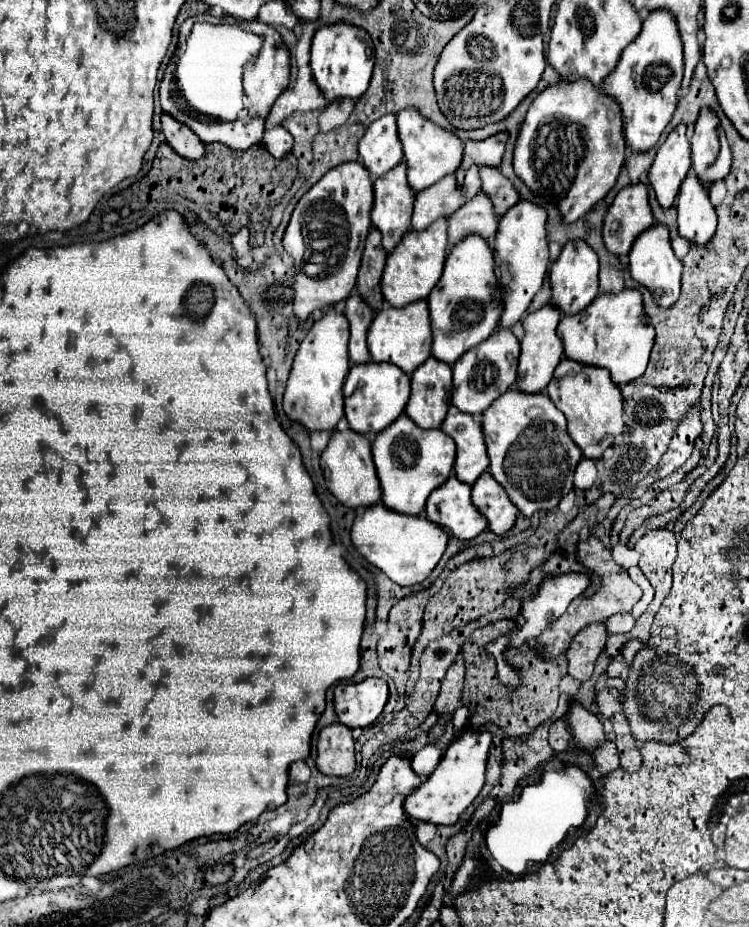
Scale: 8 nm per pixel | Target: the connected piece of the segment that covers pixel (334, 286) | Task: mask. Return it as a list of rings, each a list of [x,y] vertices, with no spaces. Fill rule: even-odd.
[[[341,163],[333,167],[311,191],[307,191],[293,209],[291,221],[283,235],[283,247],[295,261],[295,275],[293,275],[293,313],[299,323],[305,323],[313,311],[331,309],[335,303],[347,299],[357,283],[357,271],[361,265],[363,241],[371,229],[369,211],[373,207],[373,183],[369,179],[367,169],[361,163]]]

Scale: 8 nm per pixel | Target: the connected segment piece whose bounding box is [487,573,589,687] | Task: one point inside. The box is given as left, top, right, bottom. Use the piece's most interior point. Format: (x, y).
(556, 593)

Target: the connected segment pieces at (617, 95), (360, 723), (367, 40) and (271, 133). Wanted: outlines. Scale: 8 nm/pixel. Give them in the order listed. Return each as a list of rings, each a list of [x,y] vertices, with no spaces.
[[[651,11],[643,21],[639,37],[625,47],[619,65],[603,81],[601,89],[613,97],[623,113],[623,137],[631,151],[649,151],[669,125],[677,107],[677,91],[683,79],[683,49],[673,15],[667,11]]]
[[[365,679],[361,683],[339,683],[335,687],[335,713],[347,727],[369,727],[381,715],[389,697],[383,679]]]
[[[337,23],[329,27],[317,29],[311,45],[311,71],[317,87],[321,89],[323,97],[331,103],[335,99],[351,99],[359,101],[359,97],[367,91],[371,75],[373,75],[373,43],[371,37],[347,23]]]
[[[279,125],[279,127],[273,127],[273,129],[265,131],[263,145],[267,147],[267,151],[271,155],[275,155],[279,159],[279,157],[287,155],[293,149],[293,137],[291,137],[291,133],[285,127]]]

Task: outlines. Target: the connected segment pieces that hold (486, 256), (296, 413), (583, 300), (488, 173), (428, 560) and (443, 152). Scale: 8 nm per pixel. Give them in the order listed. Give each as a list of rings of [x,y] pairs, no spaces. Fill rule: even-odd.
[[[471,235],[457,243],[447,261],[443,275],[431,295],[427,297],[429,313],[431,313],[431,329],[433,329],[433,345],[431,355],[447,365],[453,365],[465,351],[485,341],[493,329],[499,325],[501,317],[501,301],[493,301],[493,293],[497,291],[497,277],[493,273],[493,251],[485,243],[485,239],[479,239],[477,235]],[[463,299],[475,299],[475,303],[483,303],[483,319],[479,323],[463,323],[463,319],[455,319],[455,307],[463,303]]]
[[[333,309],[313,323],[299,345],[283,395],[283,411],[289,421],[303,425],[307,431],[333,431],[337,427],[343,417],[343,383],[349,371],[347,339],[347,319]]]
[[[571,241],[563,247],[559,259],[551,265],[551,305],[555,305],[563,315],[575,315],[583,311],[599,295],[599,259],[597,253],[585,241]]]
[[[481,167],[479,173],[481,173],[481,191],[491,199],[495,215],[497,217],[505,215],[519,201],[519,193],[511,185],[511,181],[501,175],[499,169]]]
[[[381,503],[359,513],[351,527],[351,541],[355,549],[401,587],[423,583],[429,577],[447,547],[447,539],[447,533],[429,519],[397,515],[395,511],[381,507]]]
[[[411,107],[399,111],[397,113],[397,131],[399,131],[401,145],[403,145],[403,161],[407,165],[407,181],[415,193],[431,187],[445,175],[451,175],[459,169],[459,163],[463,157],[463,141],[459,137],[455,137],[453,133],[427,121],[425,117],[421,117],[419,111],[415,111]]]

